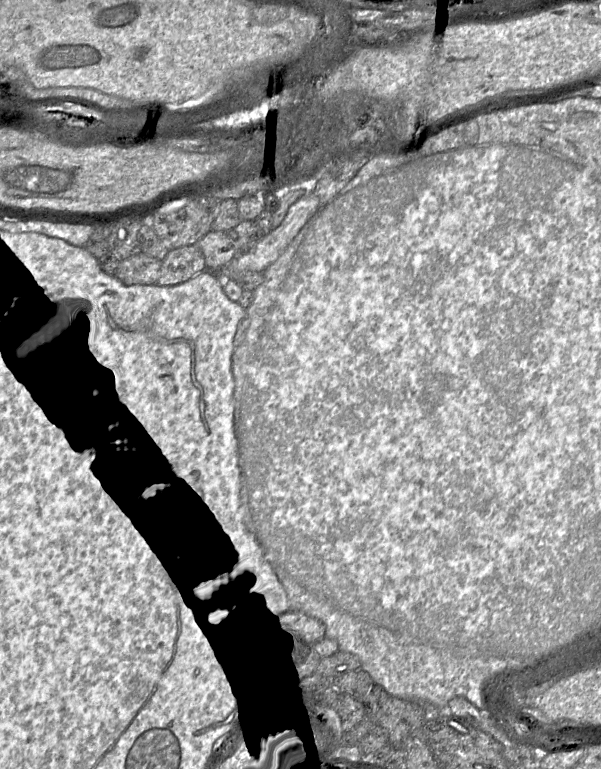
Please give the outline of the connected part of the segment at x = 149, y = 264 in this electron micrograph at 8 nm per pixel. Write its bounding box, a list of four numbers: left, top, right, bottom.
[114,252,162,286]

